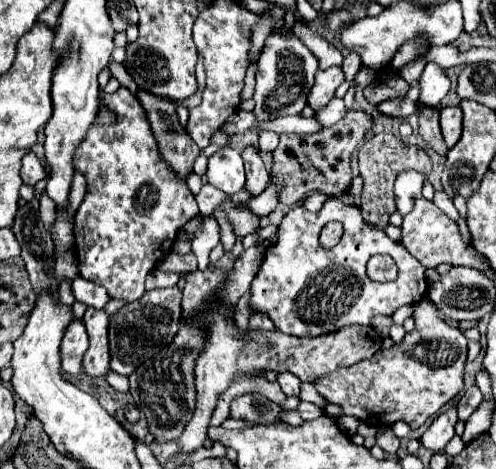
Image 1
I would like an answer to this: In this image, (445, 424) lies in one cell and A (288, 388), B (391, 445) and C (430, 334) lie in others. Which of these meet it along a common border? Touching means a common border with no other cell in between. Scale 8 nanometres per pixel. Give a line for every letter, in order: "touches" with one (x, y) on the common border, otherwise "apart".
A: apart
B: apart
C: touches (444, 408)

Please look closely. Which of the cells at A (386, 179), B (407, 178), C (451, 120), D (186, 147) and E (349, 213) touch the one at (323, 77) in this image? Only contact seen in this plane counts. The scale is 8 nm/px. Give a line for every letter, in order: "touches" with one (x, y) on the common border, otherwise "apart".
A: apart
B: apart
C: apart
D: apart
E: apart

